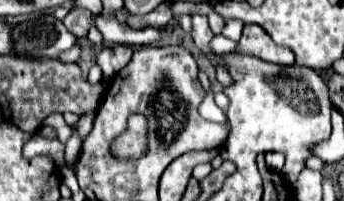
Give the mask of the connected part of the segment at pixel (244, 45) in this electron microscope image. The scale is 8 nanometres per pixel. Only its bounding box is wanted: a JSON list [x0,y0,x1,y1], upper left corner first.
[237,25,295,65]

